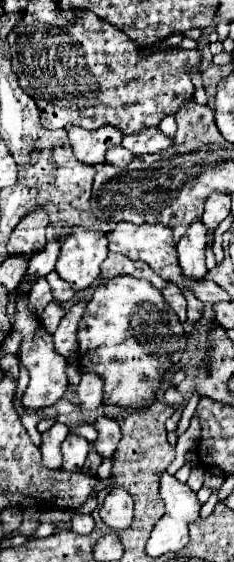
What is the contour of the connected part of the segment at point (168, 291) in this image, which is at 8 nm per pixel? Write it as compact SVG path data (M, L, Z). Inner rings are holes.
M167 282L167 286L163 288L163 298L165 298L165 300L169 302L169 306L177 312L179 320L185 322L185 320L187 320L187 300L185 300L181 288L175 286L175 284L171 284L171 282Z

